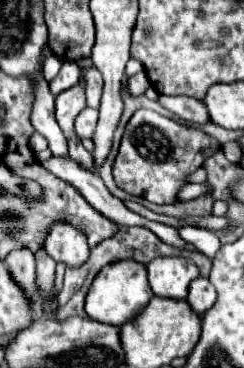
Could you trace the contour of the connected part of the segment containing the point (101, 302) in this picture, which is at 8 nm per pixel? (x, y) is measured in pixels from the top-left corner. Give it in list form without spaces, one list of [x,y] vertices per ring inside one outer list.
[[[120,260],[102,268],[102,272],[98,272],[98,276],[94,278],[94,284],[90,286],[90,292],[86,296],[86,314],[98,322],[122,326],[126,320],[138,316],[152,296],[154,292],[146,278],[146,266],[136,260]]]

